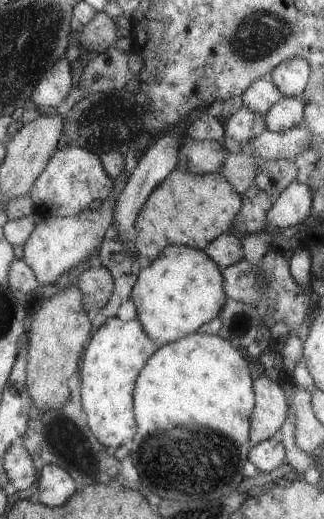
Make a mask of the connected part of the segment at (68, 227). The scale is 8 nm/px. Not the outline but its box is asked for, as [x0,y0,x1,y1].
[22,199,113,285]

